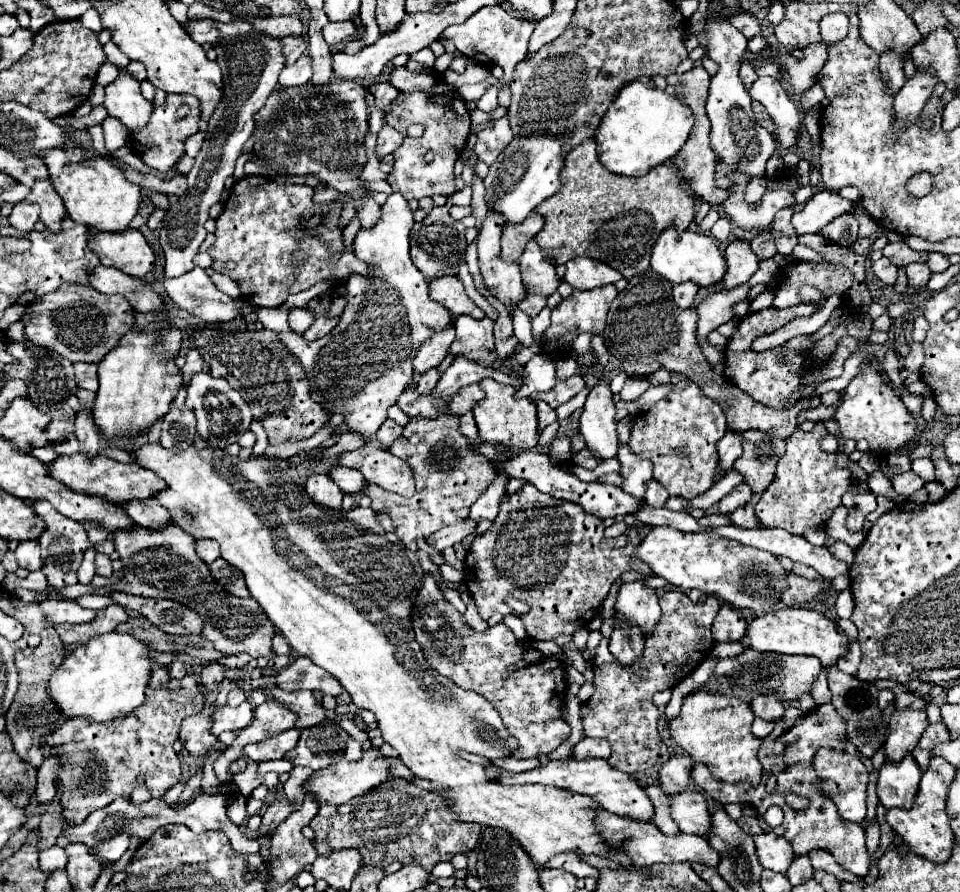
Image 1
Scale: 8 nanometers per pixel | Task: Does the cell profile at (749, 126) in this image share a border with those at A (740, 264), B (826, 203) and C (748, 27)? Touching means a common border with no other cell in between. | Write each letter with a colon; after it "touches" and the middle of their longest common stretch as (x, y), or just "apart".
A: apart
B: apart
C: touches (737, 29)

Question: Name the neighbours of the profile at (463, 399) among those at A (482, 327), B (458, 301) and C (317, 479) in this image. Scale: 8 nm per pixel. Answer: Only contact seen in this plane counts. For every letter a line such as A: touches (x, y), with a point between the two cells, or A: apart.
A: apart
B: apart
C: apart

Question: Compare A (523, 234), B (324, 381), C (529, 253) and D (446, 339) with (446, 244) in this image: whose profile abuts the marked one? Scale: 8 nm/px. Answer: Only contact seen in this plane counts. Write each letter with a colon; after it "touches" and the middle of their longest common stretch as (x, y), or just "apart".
A: apart
B: touches (411, 257)
C: apart
D: apart

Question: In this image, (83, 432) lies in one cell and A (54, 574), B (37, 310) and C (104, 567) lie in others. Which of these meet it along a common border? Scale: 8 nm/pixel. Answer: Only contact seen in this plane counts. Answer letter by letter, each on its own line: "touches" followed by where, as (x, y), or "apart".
A: apart
B: apart
C: apart

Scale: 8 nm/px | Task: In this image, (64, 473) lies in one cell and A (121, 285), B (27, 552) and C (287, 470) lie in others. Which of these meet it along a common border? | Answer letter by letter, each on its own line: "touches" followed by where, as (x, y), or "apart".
A: apart
B: apart
C: touches (155, 474)

